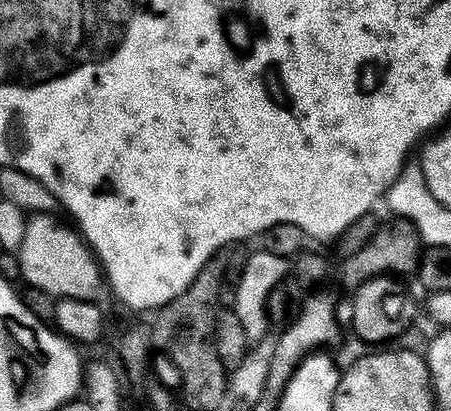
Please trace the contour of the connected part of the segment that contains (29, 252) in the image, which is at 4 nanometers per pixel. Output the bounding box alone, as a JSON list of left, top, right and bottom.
[17,212,101,301]

